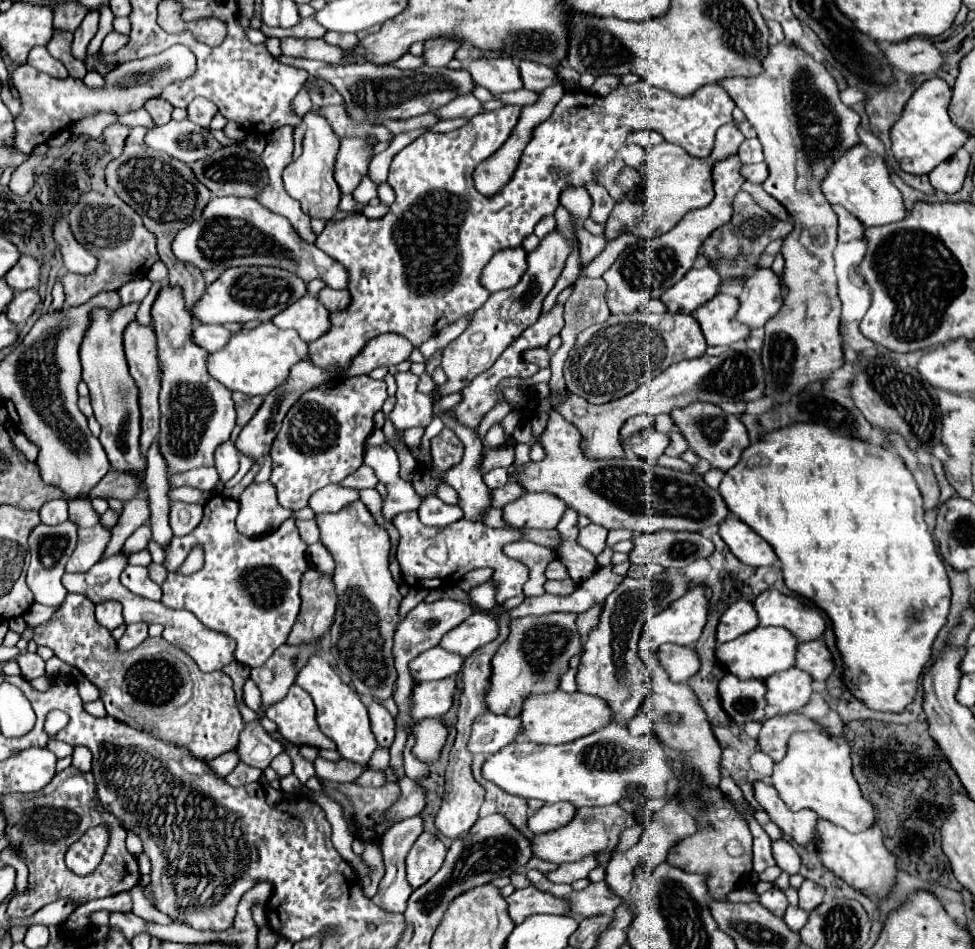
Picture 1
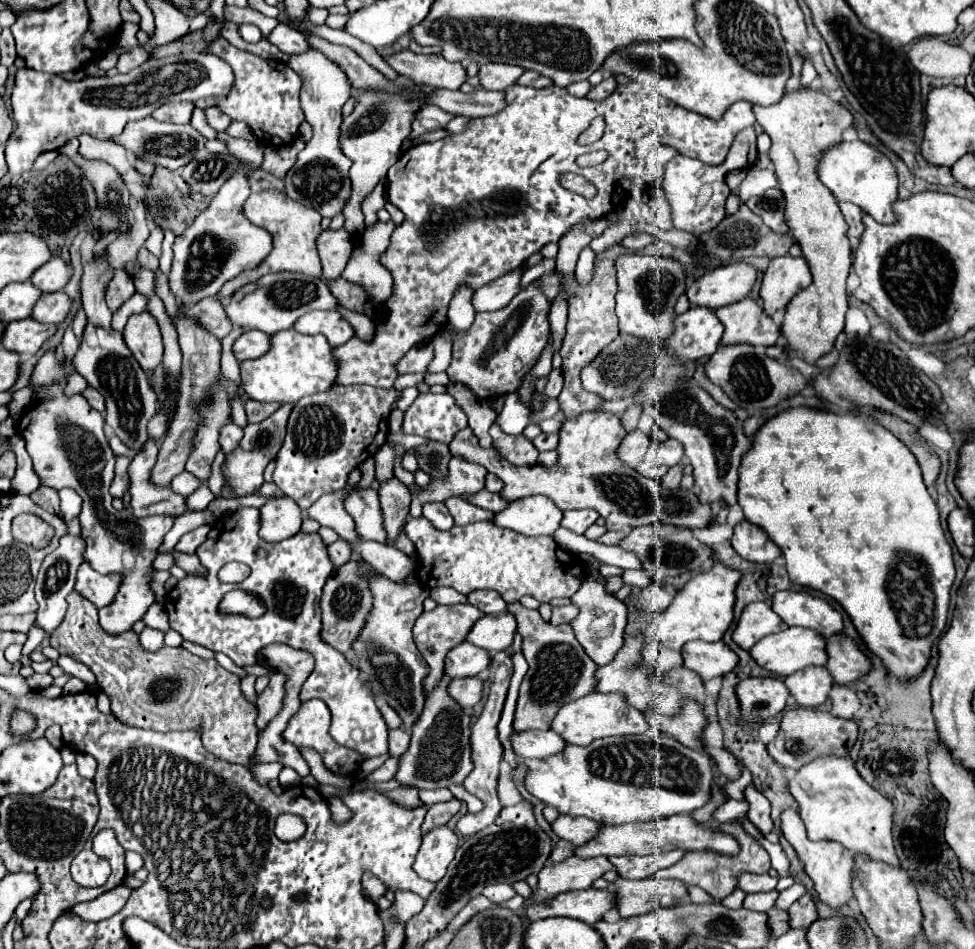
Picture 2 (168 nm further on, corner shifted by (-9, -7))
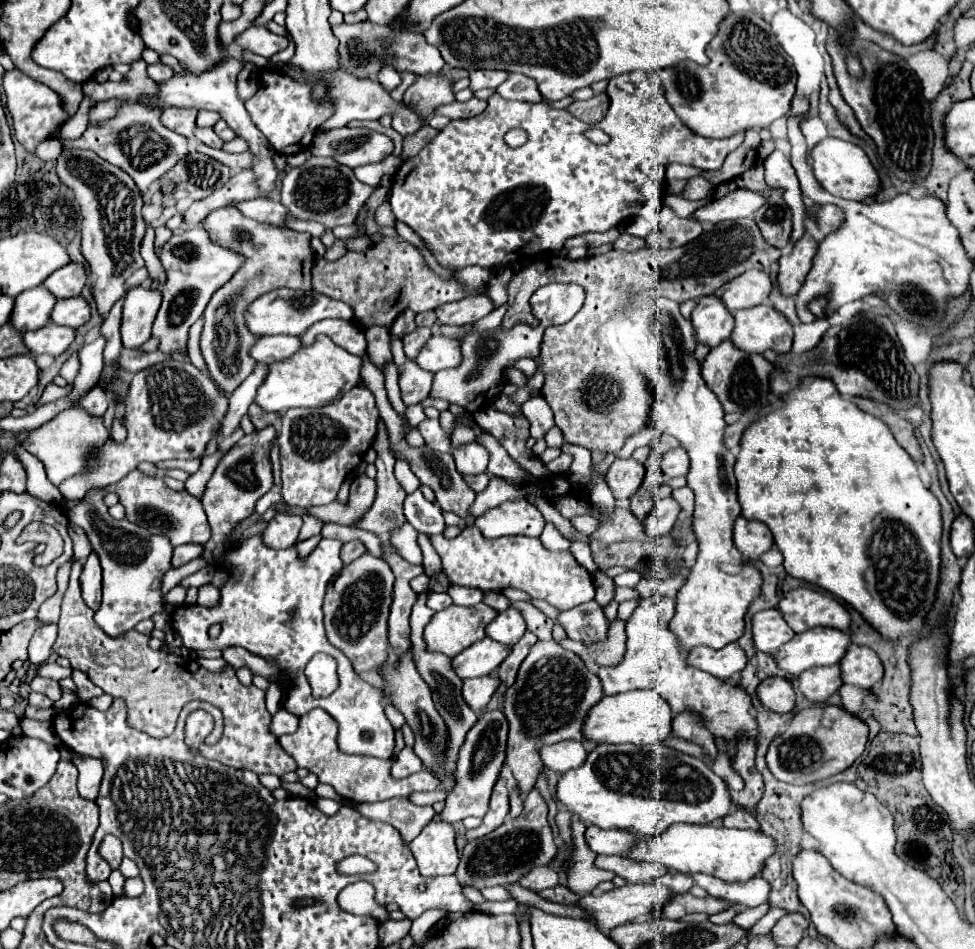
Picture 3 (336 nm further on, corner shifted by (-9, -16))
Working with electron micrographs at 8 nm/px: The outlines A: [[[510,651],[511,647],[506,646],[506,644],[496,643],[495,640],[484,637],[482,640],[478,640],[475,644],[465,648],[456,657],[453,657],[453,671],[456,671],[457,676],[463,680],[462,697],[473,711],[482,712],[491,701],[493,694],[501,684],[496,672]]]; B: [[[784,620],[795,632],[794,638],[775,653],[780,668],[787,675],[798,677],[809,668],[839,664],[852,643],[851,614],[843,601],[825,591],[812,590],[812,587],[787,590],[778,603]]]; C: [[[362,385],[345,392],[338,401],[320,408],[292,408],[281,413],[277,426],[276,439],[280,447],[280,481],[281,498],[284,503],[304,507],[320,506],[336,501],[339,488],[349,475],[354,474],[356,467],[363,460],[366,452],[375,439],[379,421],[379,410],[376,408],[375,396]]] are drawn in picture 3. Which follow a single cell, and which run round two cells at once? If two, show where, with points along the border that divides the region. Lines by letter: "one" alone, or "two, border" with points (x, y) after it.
A: two, border (495, 673), (490, 672), (463, 680)
B: two, border (849, 629), (838, 629), (836, 627), (820, 625), (809, 627), (795, 634)
C: one

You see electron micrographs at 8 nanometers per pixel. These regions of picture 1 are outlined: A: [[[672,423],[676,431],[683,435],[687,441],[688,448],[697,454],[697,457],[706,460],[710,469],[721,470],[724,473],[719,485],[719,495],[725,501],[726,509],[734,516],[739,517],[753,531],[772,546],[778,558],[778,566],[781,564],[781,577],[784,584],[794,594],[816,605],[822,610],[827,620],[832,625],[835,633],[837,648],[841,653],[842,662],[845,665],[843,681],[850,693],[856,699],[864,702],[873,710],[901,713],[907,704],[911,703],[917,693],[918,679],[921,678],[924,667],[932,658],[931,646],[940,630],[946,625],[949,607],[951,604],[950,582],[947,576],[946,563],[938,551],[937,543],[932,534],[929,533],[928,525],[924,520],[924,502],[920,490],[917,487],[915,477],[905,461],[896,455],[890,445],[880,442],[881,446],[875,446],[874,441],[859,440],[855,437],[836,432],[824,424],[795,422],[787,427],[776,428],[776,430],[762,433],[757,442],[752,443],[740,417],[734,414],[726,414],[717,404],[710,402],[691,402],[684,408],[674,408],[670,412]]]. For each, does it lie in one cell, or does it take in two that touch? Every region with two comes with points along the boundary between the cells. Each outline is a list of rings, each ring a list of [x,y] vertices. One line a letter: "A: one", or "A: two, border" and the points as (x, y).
A: two, border (751, 442), (738, 460), (724, 473)

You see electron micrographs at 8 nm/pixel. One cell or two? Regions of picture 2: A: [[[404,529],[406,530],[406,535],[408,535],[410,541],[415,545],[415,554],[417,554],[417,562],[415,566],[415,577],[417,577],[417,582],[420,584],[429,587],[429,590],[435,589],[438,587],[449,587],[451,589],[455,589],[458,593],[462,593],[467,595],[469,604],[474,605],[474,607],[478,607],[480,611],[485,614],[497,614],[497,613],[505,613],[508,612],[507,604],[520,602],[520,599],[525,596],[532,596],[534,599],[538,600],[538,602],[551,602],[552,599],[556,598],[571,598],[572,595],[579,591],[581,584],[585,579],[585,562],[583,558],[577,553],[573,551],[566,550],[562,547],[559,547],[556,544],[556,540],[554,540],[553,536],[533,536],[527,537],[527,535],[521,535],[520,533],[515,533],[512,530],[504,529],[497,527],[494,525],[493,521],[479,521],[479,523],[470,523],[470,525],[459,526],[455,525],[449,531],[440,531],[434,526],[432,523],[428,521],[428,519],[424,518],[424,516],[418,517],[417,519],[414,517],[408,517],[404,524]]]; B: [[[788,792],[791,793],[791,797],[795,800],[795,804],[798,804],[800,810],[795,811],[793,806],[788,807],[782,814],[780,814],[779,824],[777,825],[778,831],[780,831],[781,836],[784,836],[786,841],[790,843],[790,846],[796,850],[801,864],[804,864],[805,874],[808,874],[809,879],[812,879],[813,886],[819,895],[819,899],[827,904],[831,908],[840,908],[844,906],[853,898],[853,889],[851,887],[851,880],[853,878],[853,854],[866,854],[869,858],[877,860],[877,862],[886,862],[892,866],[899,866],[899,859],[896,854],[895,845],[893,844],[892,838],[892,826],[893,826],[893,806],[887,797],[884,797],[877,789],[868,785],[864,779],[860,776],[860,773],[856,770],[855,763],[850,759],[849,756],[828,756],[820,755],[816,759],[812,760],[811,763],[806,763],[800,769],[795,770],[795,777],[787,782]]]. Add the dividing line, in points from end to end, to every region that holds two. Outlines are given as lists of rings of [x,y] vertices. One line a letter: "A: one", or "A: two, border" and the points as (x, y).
A: two, border (467, 595), (476, 589), (492, 589), (507, 603)
B: two, border (798, 812), (806, 835), (810, 839), (833, 839), (853, 853)

